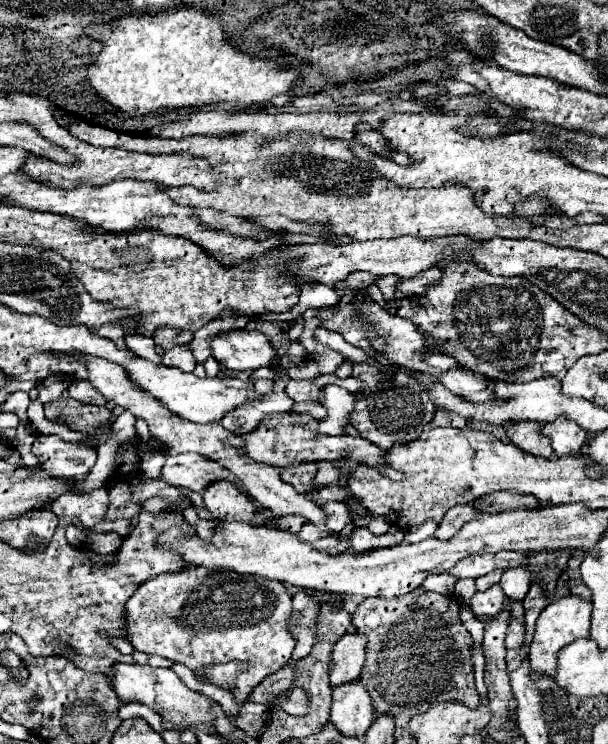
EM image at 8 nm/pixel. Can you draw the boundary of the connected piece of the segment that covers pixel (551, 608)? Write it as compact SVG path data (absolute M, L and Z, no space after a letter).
M568 594L560 600L554 600L552 604L548 604L542 614L536 620L536 630L534 630L534 640L530 644L530 664L532 664L532 678L536 678L538 674L552 674L556 668L556 654L564 644L570 644L572 640L578 638L588 638L591 625L592 602L584 600L582 596L574 596Z

